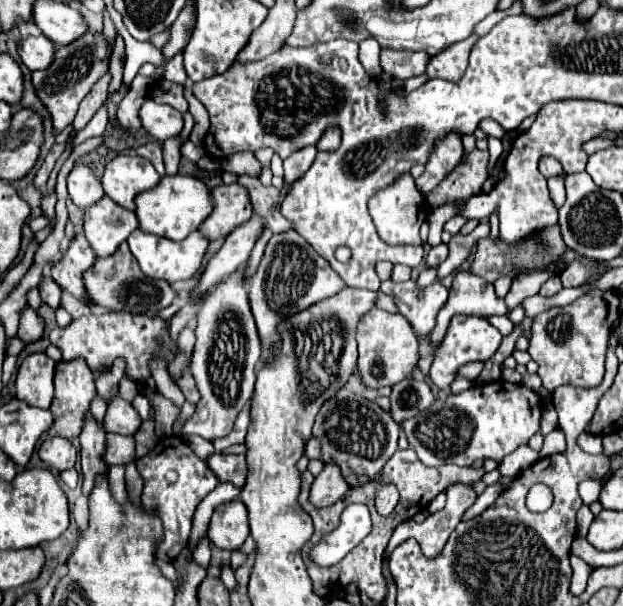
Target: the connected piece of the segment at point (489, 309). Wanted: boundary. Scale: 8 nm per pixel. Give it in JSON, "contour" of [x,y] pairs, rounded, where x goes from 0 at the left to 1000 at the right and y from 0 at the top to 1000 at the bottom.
{"contour":[[[753,446],[735,447],[722,475],[722,488],[700,521],[700,538],[687,551],[693,568],[693,584],[706,571],[726,521],[753,518],[782,525],[815,517],[809,493],[796,488],[790,467],[780,465]]]}

